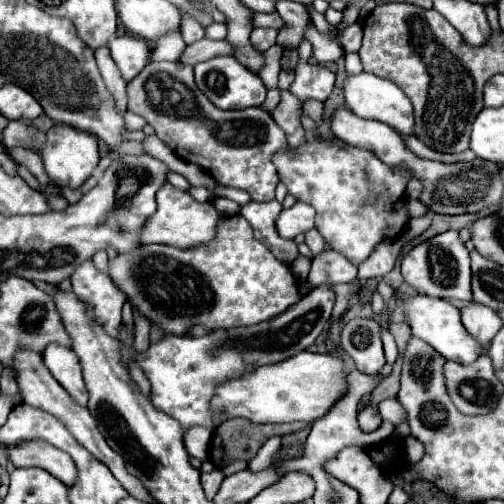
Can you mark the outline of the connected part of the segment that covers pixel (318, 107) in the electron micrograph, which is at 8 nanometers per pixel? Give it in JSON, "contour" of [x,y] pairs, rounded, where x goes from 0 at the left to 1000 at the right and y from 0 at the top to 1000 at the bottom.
{"contour":[[[611,200],[611,204],[603,204],[599,216],[603,216],[603,224],[615,228],[615,236],[623,236],[631,248],[639,244],[639,228],[643,228],[639,204],[631,204],[631,200]]]}

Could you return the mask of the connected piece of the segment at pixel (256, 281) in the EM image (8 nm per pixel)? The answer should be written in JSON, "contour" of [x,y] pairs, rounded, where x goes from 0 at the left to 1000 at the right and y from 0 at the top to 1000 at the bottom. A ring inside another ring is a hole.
{"contour":[[[480,427],[440,435],[413,494],[393,490],[361,498],[333,486],[286,486],[254,506],[234,506],[218,518],[218,550],[238,573],[246,573],[258,601],[270,605],[282,625],[349,665],[369,661],[385,645],[409,645],[413,653],[508,645],[548,629],[595,593],[591,558],[579,550],[571,526],[556,522],[516,478],[504,474],[500,450]]]}

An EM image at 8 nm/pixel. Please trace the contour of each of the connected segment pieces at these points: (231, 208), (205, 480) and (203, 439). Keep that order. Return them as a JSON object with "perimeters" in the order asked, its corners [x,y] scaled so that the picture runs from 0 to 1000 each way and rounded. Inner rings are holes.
{"perimeters":[[[[442,391],[423,395],[421,405],[442,429],[454,429],[454,425],[468,423],[476,415],[476,411],[472,411],[472,407],[464,399]]],[[[425,931],[421,938],[401,938],[397,942],[397,954],[401,954],[401,966],[405,966],[405,978],[409,978],[409,990],[425,990],[437,958],[444,950],[444,938],[437,931]]],[[[377,847],[365,863],[365,879],[369,879],[373,899],[393,911],[413,911],[417,867],[421,867],[421,859],[409,847]]]]}

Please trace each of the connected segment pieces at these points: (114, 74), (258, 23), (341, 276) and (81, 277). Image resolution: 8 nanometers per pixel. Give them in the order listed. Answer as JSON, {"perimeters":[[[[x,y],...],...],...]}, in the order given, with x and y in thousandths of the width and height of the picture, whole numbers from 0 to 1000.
{"perimeters":[[[[194,93],[190,97],[190,125],[194,125],[194,137],[202,145],[202,157],[206,157],[210,173],[218,177],[234,212],[242,212],[242,224],[246,224],[250,220],[250,161],[242,157],[214,93]]],[[[504,26],[500,34],[500,46],[504,54],[560,54],[560,38],[552,26]]],[[[643,498],[631,514],[619,514],[619,530],[607,562],[627,569],[643,558],[690,562],[702,554],[706,554],[706,526],[698,526],[698,518],[690,518],[671,498]]],[[[183,518],[163,522],[143,542],[143,577],[155,593],[187,609],[194,641],[226,669],[234,669],[234,649],[242,641],[242,605],[250,597],[246,581],[226,569],[222,554],[194,538]]]]}

